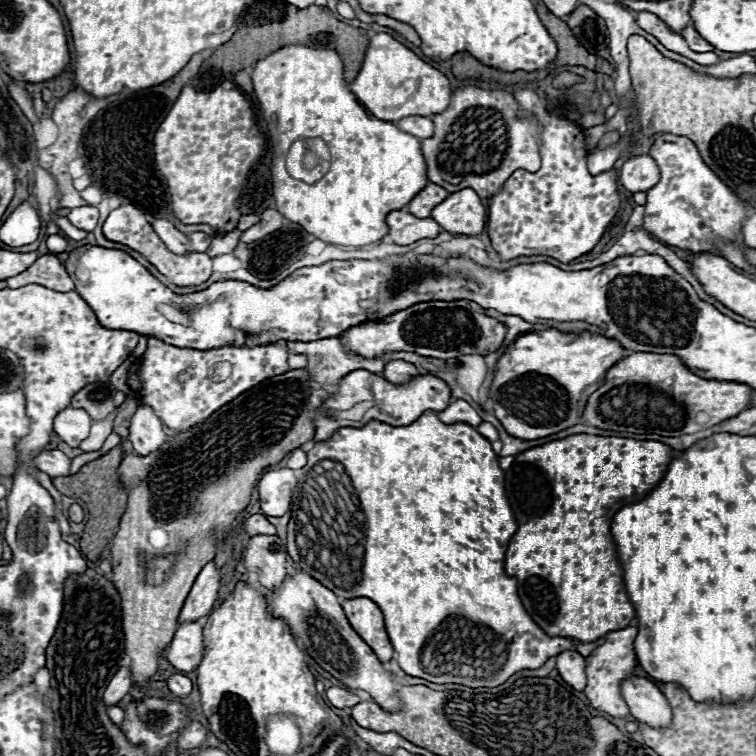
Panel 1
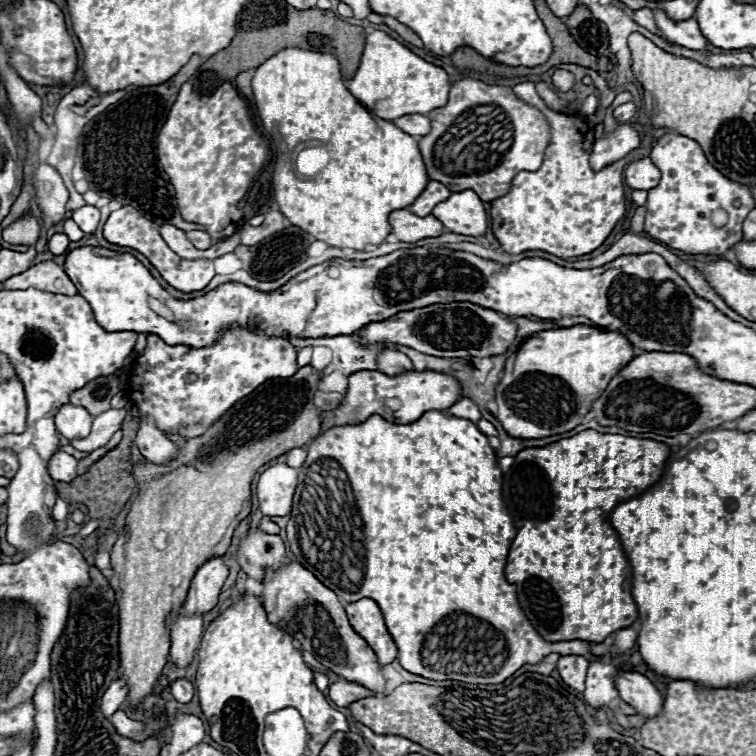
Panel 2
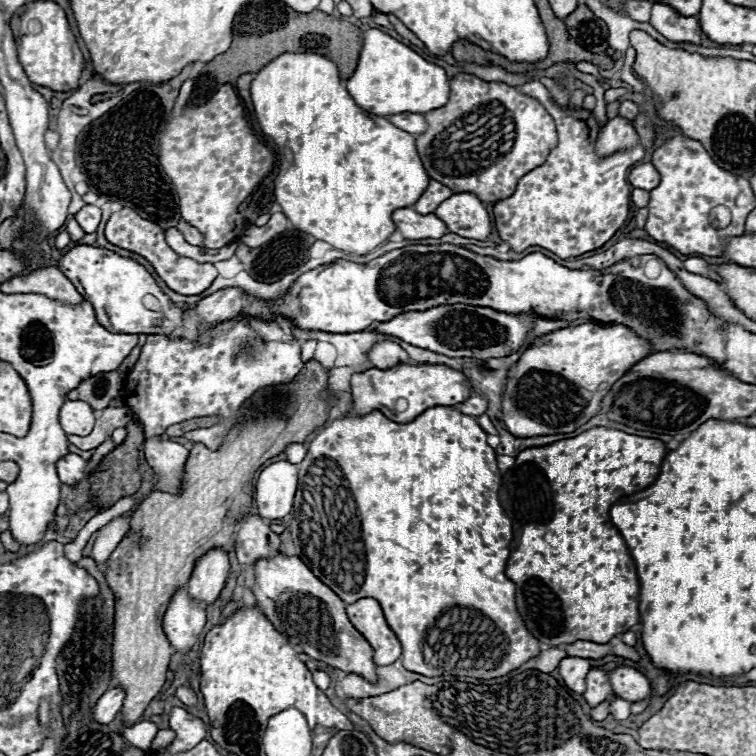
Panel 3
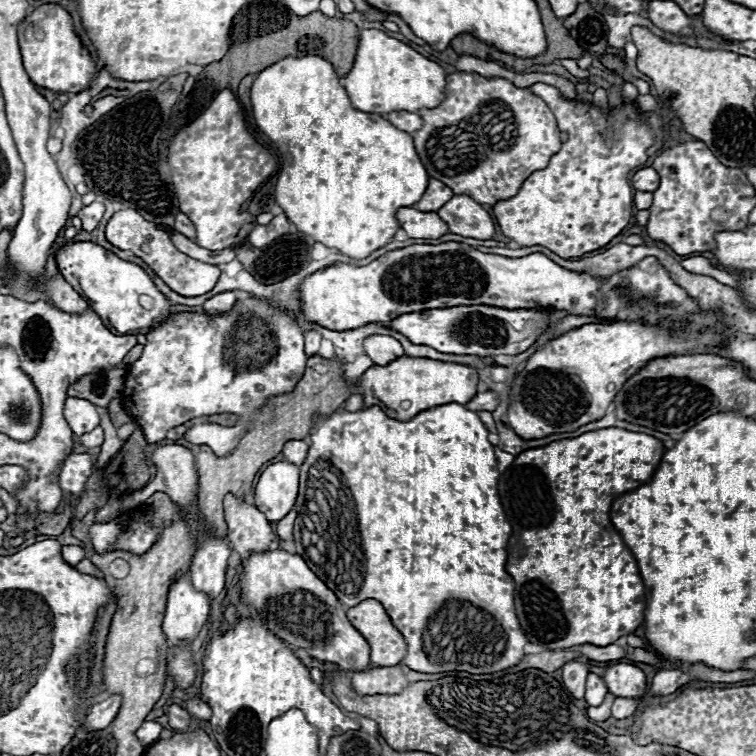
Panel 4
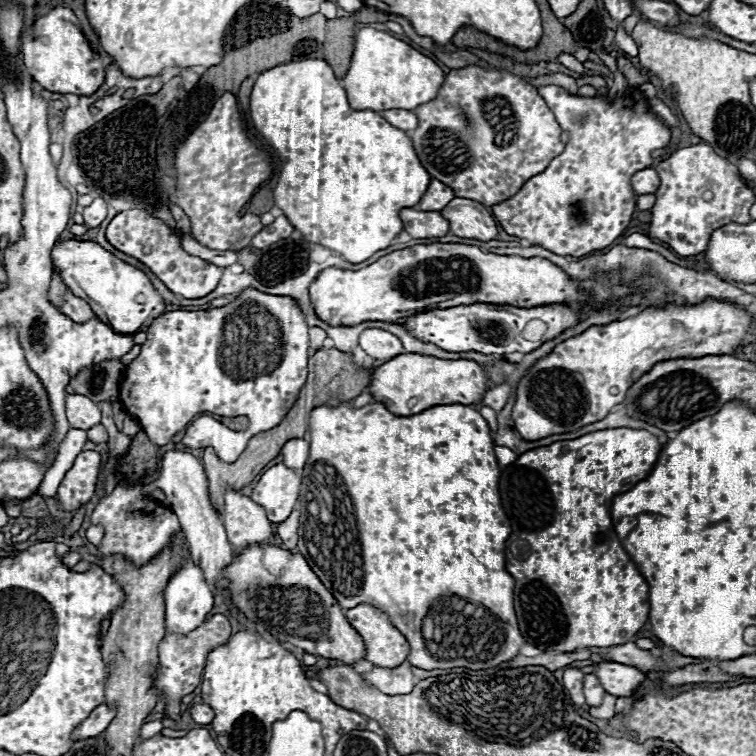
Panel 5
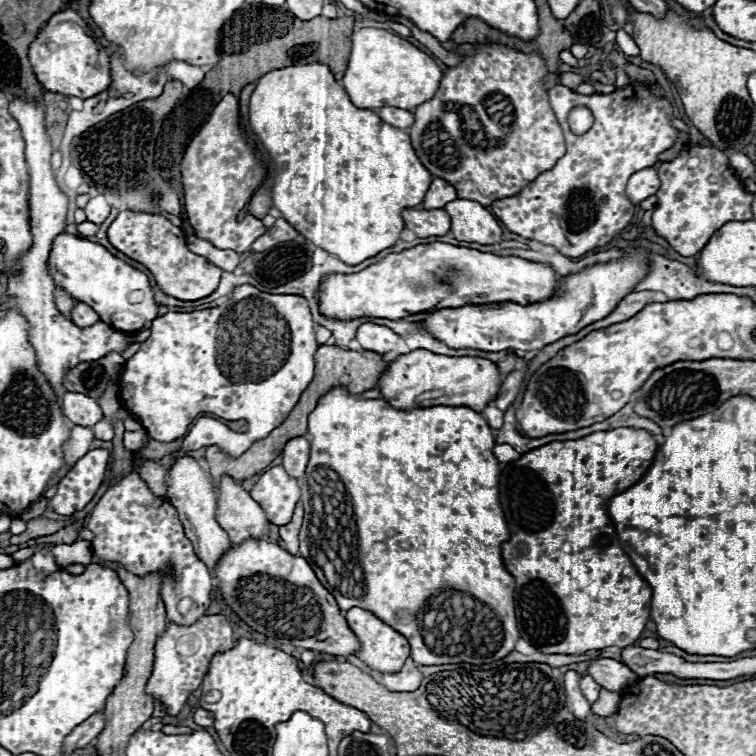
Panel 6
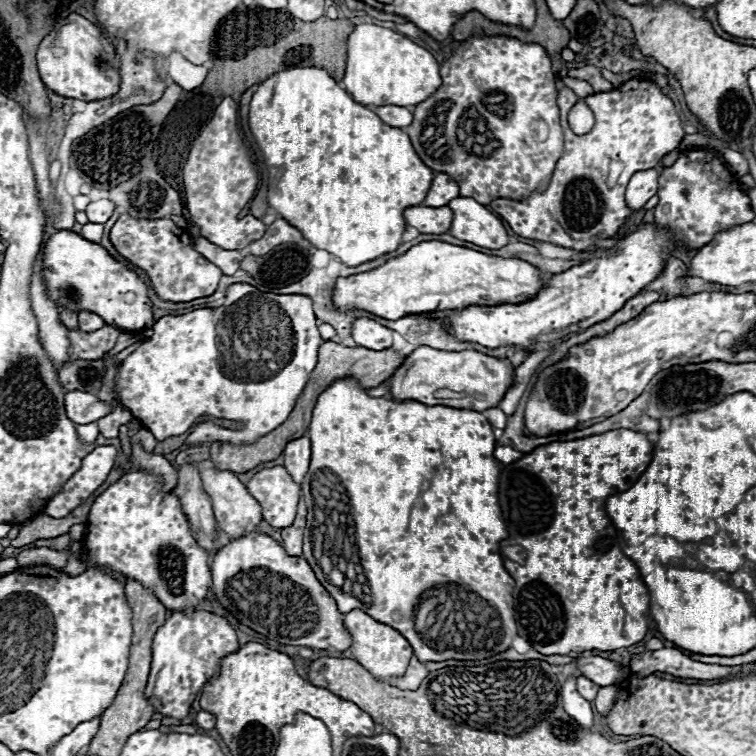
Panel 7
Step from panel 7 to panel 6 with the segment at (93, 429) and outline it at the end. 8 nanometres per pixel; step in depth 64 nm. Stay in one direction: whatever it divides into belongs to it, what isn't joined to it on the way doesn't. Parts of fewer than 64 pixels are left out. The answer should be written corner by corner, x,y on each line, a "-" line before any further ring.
72,426
70,440
68,440
68,444
64,444
66,464
72,464
80,456
84,456
90,450
92,440
94,440
94,430
90,426

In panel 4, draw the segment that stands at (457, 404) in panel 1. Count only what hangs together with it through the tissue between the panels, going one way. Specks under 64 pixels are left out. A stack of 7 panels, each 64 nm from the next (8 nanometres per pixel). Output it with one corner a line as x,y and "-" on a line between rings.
488,390
488,392
480,392
480,394
476,394
476,396
466,404
466,408
472,408
474,412
480,412
480,410
490,410
490,412
494,412
498,404
500,404
498,392

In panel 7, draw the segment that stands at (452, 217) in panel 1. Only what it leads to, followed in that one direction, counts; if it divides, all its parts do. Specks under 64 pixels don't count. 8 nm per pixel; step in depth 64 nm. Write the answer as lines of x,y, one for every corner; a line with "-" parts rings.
456,198
448,206
454,212
450,228
454,238
490,250
498,250
508,244
508,232
502,220
484,204
478,204
472,198

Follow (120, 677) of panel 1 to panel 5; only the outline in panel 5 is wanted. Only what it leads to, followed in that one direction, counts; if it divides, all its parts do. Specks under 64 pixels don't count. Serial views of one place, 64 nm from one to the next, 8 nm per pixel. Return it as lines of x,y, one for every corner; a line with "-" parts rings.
102,704
72,732
72,736
70,736
72,742
88,740
88,738
94,738
94,736
102,734
106,730
106,726
112,722
112,716
114,716
114,708

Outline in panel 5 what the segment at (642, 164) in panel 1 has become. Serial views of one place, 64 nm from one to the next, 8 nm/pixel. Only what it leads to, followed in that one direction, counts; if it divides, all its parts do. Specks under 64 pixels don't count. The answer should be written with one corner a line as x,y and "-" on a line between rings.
644,168
632,176
632,192
636,196
654,194
658,186
660,186
660,178
654,168

